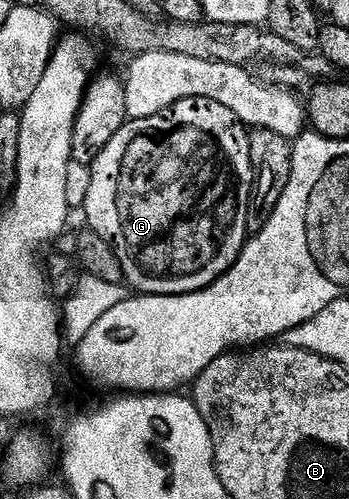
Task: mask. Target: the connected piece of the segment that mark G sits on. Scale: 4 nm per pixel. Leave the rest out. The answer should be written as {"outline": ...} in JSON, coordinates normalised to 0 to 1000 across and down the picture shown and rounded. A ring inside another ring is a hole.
{"outline":[[[524,196],[501,204],[479,220],[456,228],[433,228],[433,236],[370,240],[295,293],[295,309],[261,333],[261,373],[249,379],[249,405],[238,431],[255,439],[252,455],[284,469],[324,495],[347,527],[367,575],[421,593],[521,593],[539,585],[567,585],[605,573],[685,517],[702,499],[702,483],[713,455],[708,453],[708,413],[713,391],[725,379],[725,327],[719,325],[716,259],[691,246],[688,236],[662,228],[650,212],[628,204],[605,204],[605,196]]]}

